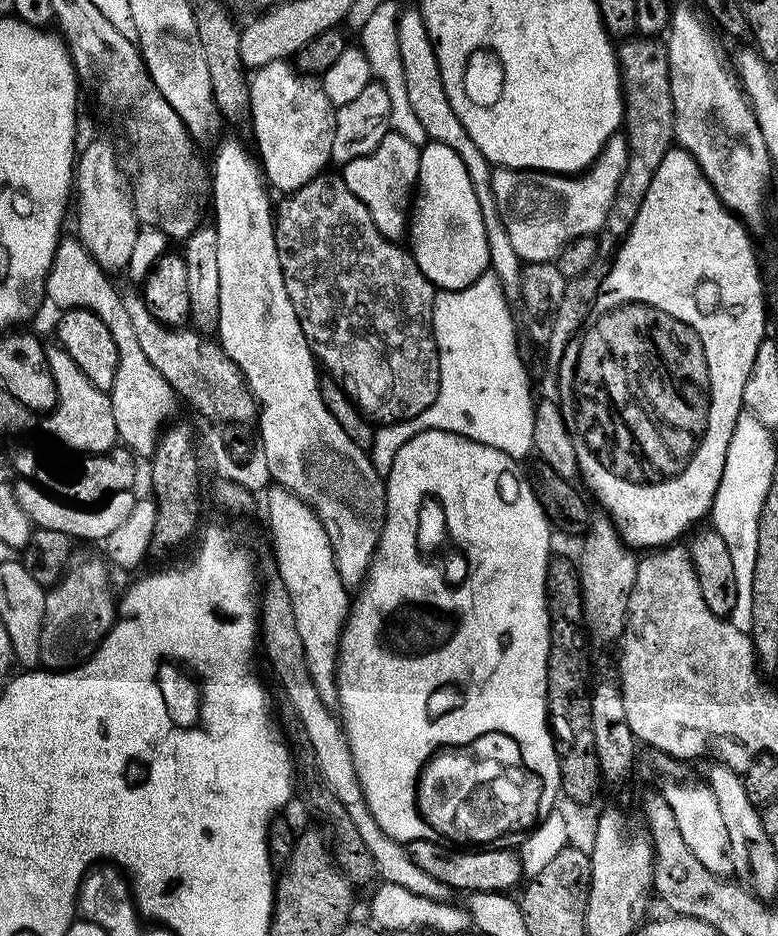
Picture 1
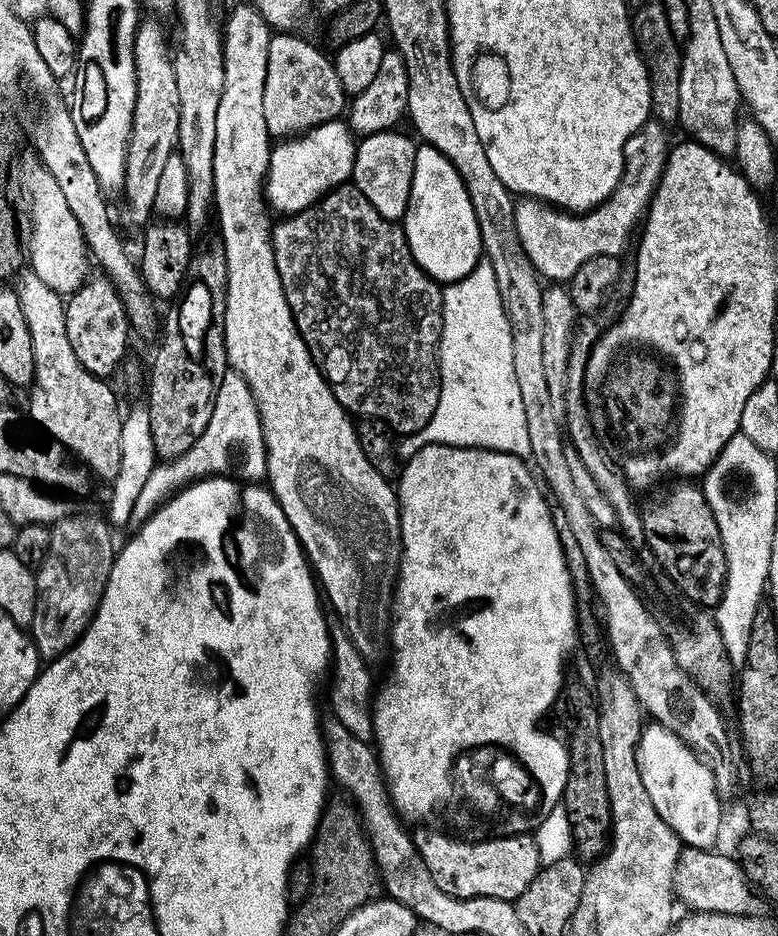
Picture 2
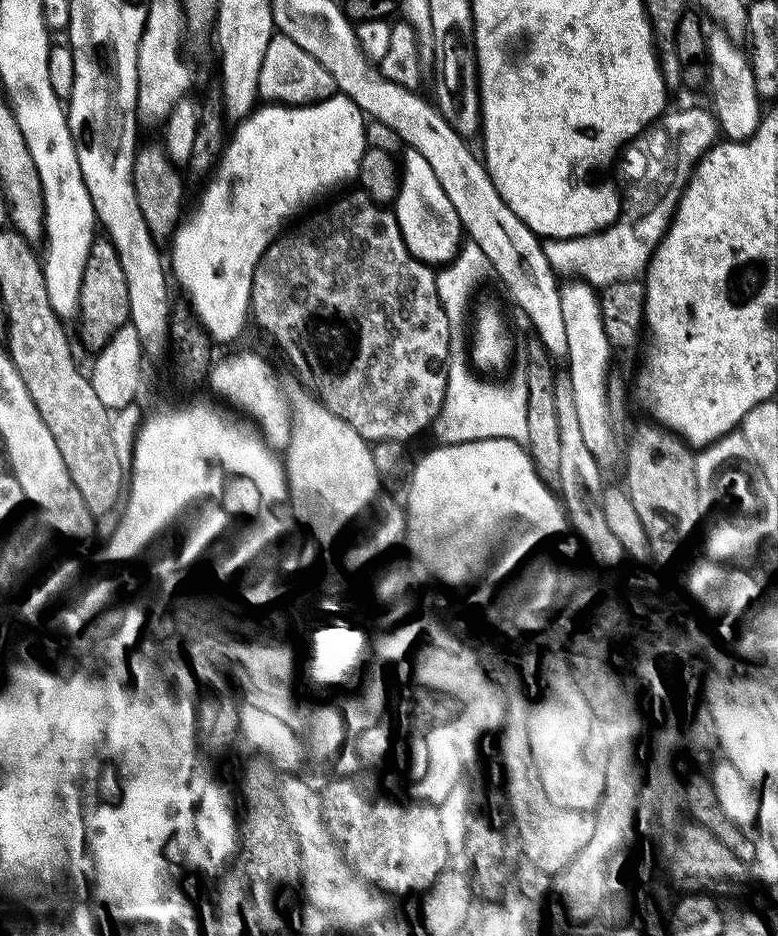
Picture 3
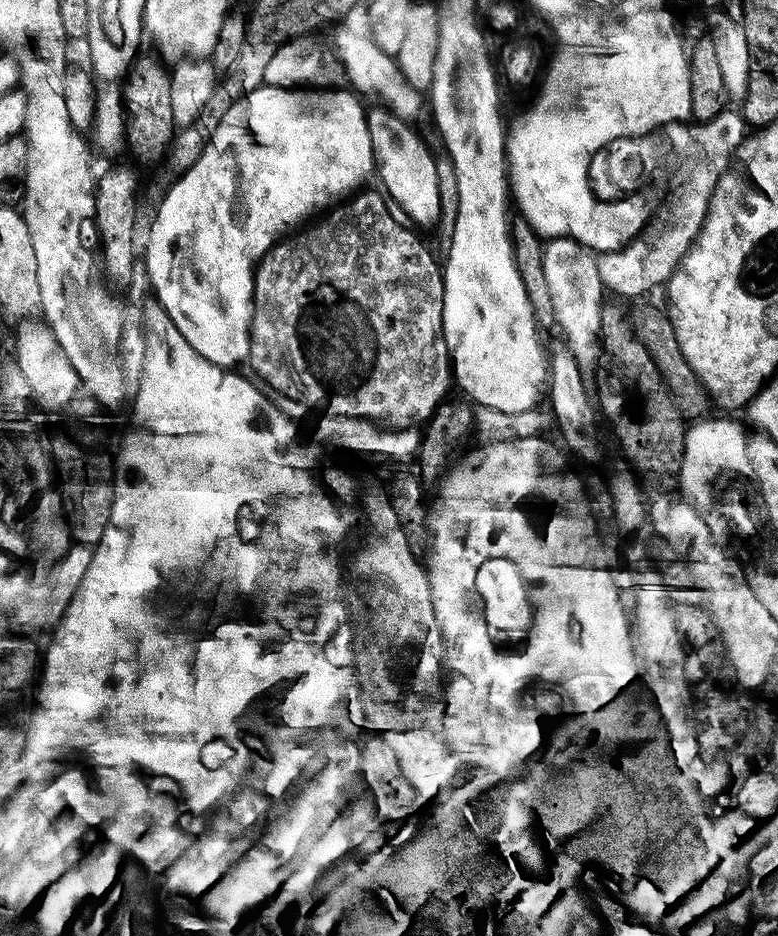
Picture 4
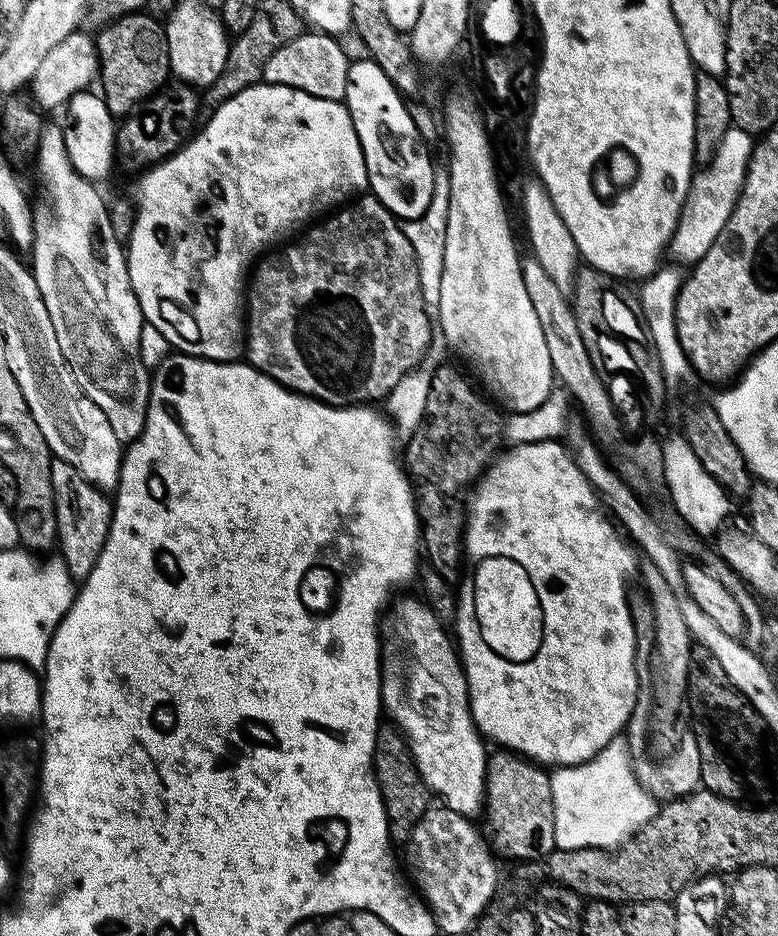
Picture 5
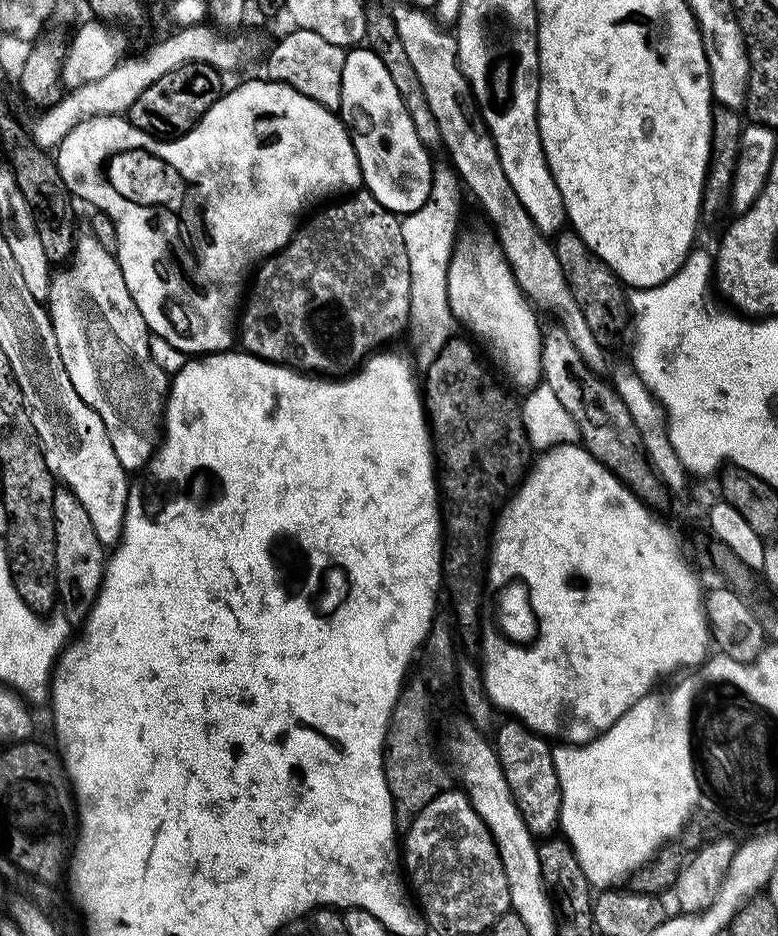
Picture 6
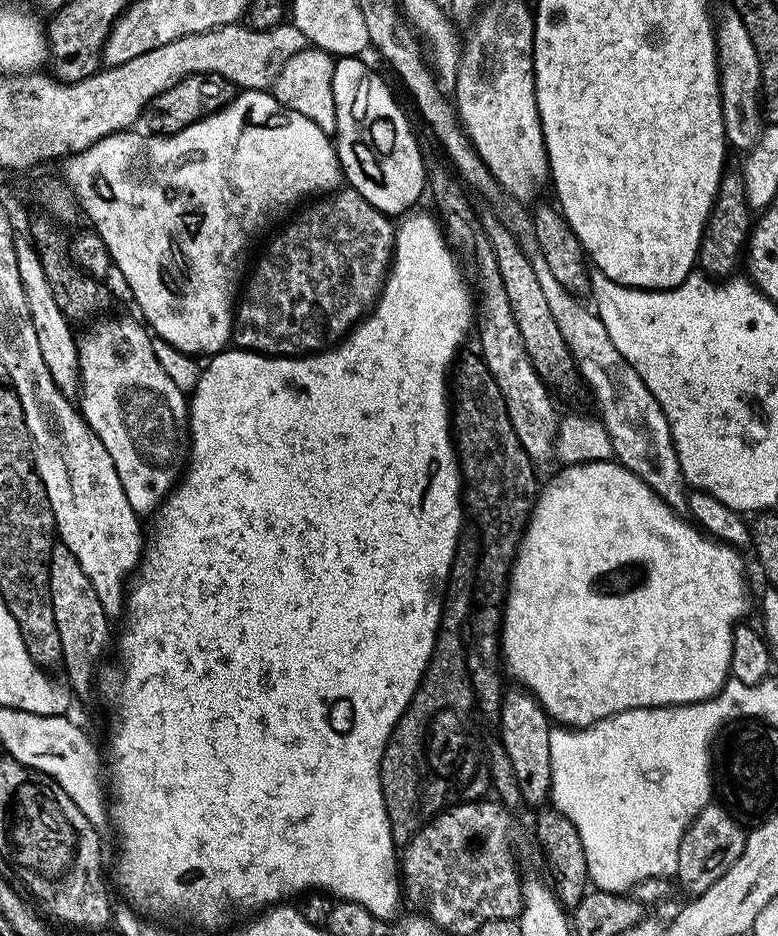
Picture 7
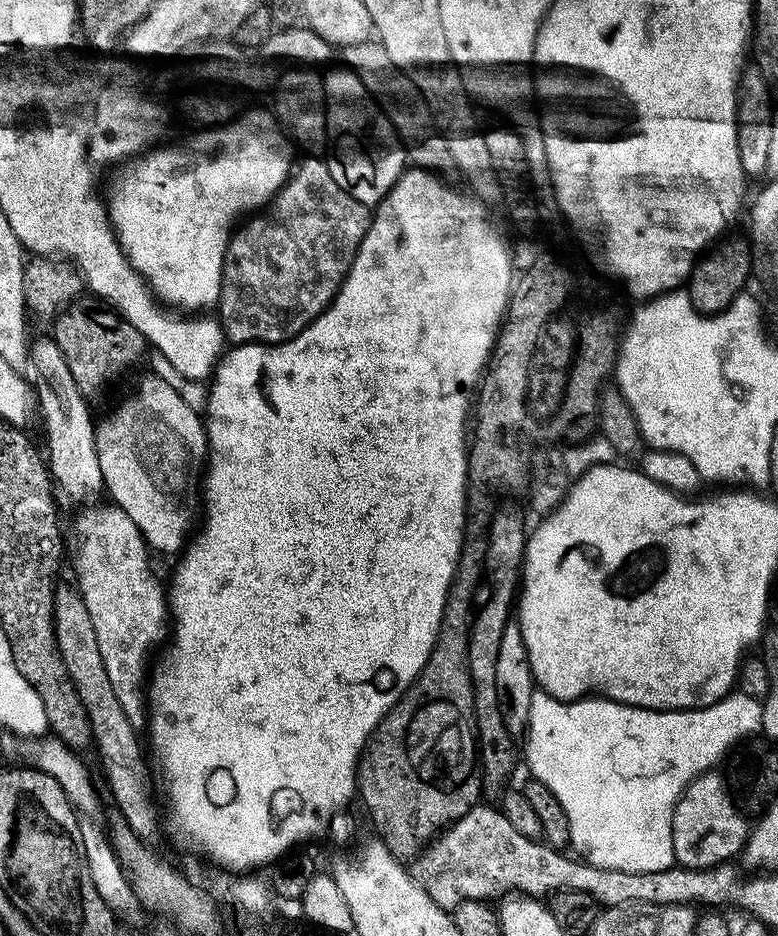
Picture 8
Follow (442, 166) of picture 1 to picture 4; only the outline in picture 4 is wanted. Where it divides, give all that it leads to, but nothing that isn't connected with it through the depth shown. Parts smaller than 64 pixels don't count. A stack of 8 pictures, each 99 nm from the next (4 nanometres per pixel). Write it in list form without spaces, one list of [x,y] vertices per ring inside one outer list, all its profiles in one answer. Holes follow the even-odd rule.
[[[376,106],[373,112],[371,109],[367,113],[367,118],[374,164],[384,183],[383,191],[394,204],[396,199],[395,207],[401,213],[404,211],[413,225],[434,223],[440,216],[440,176],[436,173],[436,160],[432,157],[431,150],[420,141],[419,134],[414,129],[407,128],[404,125],[407,123],[391,110]]]

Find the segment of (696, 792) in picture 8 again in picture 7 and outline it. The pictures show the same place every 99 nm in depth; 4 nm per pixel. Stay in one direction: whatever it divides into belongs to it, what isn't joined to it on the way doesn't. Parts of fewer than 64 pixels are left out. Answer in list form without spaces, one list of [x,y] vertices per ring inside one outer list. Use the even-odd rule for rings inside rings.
[[[716,802],[709,803],[692,819],[692,825],[686,830],[682,842],[678,846],[678,870],[675,879],[693,897],[701,896],[738,858],[744,849],[745,829],[740,829],[741,821],[727,807],[719,808]]]

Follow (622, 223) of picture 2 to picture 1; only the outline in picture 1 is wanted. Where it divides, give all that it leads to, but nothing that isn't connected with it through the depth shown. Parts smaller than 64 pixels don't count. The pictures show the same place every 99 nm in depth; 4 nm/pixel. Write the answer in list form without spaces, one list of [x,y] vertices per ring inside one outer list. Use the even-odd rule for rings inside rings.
[[[617,134],[608,139],[607,146],[592,163],[591,168],[577,176],[497,167],[492,173],[494,202],[497,203],[502,226],[509,235],[510,246],[520,256],[521,261],[529,264],[547,264],[555,261],[565,244],[580,236],[596,236],[605,227],[620,179],[628,168],[628,156],[628,139],[624,134]]]

